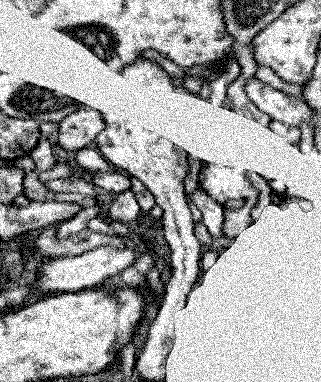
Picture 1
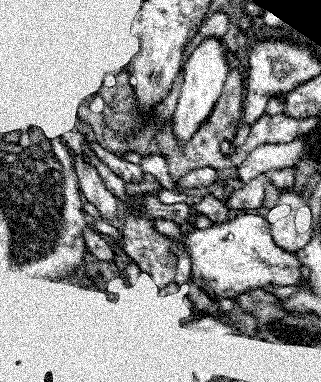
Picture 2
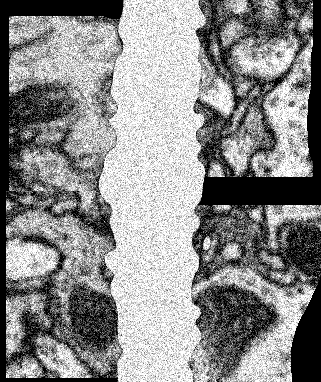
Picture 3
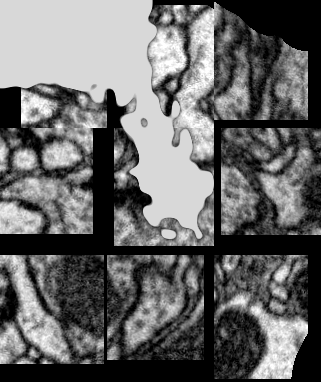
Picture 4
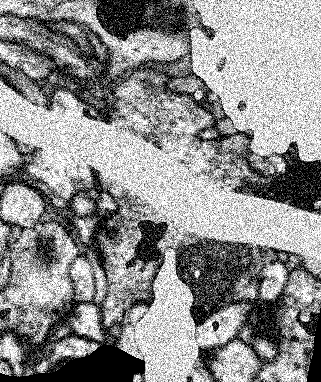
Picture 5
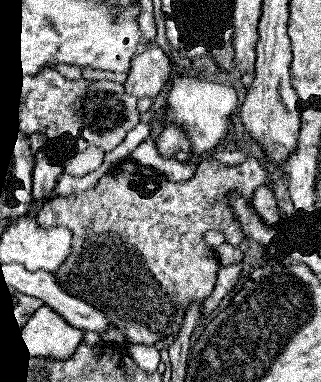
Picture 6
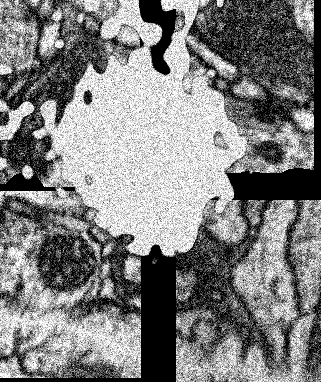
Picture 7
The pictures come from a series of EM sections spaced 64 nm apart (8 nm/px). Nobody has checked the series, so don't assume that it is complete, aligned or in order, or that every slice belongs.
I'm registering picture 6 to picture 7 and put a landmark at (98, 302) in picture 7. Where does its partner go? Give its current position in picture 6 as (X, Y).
(132, 158)

